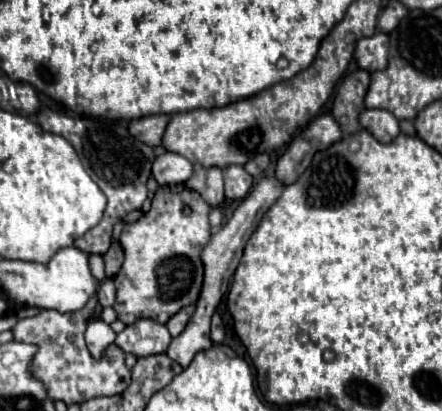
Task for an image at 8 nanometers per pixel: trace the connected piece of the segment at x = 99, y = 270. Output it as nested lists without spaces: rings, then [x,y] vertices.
[[[91,255],[89,257],[89,267],[91,267],[91,275],[95,277],[95,281],[103,281],[105,273],[103,273],[103,257],[101,255]]]

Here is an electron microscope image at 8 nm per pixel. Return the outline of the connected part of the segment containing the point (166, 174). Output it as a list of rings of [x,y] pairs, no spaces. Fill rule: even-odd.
[[[165,151],[155,157],[153,161],[153,177],[161,185],[171,185],[171,183],[185,183],[193,173],[193,165],[189,159],[185,159],[179,153]]]

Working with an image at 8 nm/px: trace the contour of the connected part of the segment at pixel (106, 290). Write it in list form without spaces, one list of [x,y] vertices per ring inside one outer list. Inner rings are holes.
[[[105,279],[97,291],[99,295],[99,303],[101,307],[107,307],[107,305],[113,305],[115,303],[115,285],[111,279]]]

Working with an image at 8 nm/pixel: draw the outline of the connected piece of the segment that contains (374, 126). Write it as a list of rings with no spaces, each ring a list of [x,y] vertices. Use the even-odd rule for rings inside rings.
[[[363,109],[359,123],[381,143],[391,143],[399,135],[399,121],[385,109]]]

